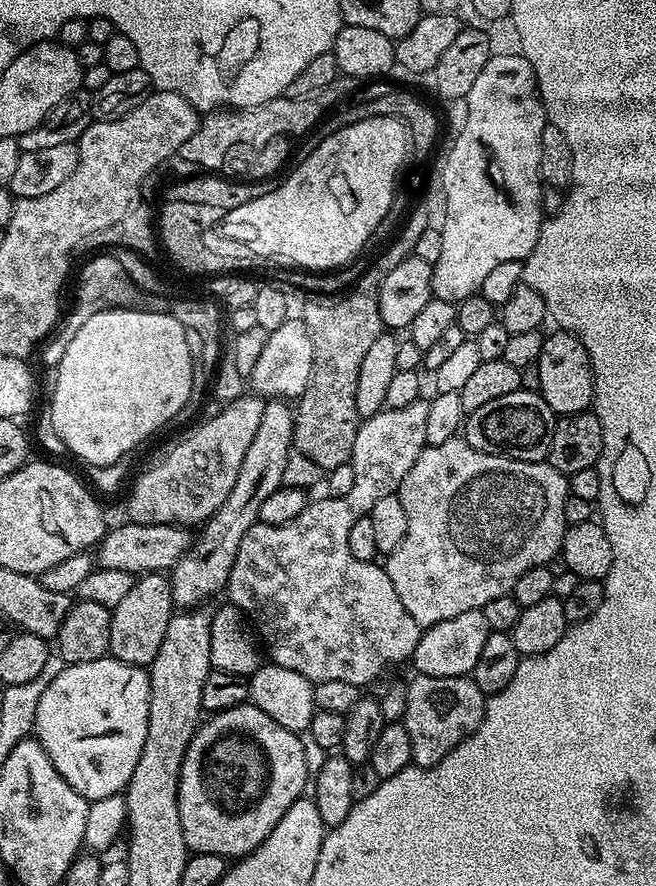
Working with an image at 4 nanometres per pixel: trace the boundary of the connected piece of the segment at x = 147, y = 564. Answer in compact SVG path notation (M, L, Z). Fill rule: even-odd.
M123 522L117 528L109 527L99 544L94 548L94 560L99 567L106 570L126 570L133 574L164 574L173 569L194 544L194 536L187 527L179 524L134 524Z

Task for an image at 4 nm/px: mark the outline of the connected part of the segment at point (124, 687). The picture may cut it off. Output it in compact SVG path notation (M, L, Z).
M111 654L98 658L94 662L78 662L77 664L69 664L62 670L62 674L58 674L58 678L54 678L54 682L50 682L50 686L46 686L42 698L38 698L38 710L36 711L36 726L34 729L35 739L39 740L42 750L49 755L50 762L58 770L58 774L65 779L89 802L101 800L102 798L110 798L118 796L127 788L130 778L134 774L134 766L138 766L138 757L142 754L142 745L146 743L146 726L150 718L150 678L148 677L148 668L139 668L133 664L127 664L121 660L116 660Z

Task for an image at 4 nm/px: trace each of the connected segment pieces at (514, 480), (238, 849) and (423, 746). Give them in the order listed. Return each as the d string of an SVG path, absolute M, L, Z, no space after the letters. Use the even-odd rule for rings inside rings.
M453 438L441 444L427 445L422 454L418 454L418 462L410 466L410 474L402 478L398 493L402 506L406 510L406 538L402 538L402 546L398 550L387 553L386 571L390 582L394 582L394 590L406 606L406 614L418 622L420 629L434 626L438 622L446 622L446 618L454 618L457 614L466 614L466 610L483 610L486 602L494 598L502 598L511 593L514 582L526 574L526 570L543 568L550 558L562 552L564 546L564 533L569 527L566 522L566 498L569 495L568 477L547 462L539 460L515 460L509 456L486 454L482 450L474 450L462 438Z
M239 704L230 710L211 713L196 729L182 758L178 818L182 818L182 838L186 838L189 853L218 854L225 858L247 856L278 826L282 814L290 810L290 802L299 798L309 783L300 736L274 722L271 711L263 712L254 704Z
M416 674L413 677L407 681L406 714L402 723L410 734L412 764L418 768L429 768L442 762L452 748L458 747L480 725L486 697L468 676L434 678Z

